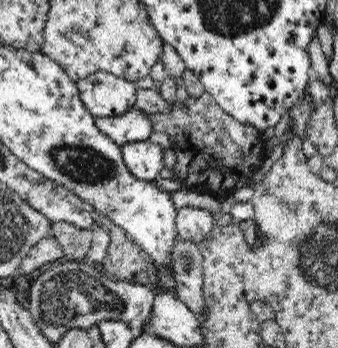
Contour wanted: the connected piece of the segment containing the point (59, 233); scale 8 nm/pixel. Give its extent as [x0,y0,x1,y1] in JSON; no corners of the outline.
[50,221,92,261]

